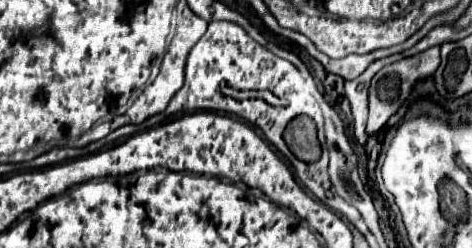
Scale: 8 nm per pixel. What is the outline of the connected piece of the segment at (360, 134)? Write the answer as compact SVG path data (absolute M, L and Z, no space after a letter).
M374 62L354 80L344 82L344 92L352 106L354 137L360 144L366 144L366 116L368 116L368 86L376 70L382 66L374 66Z

